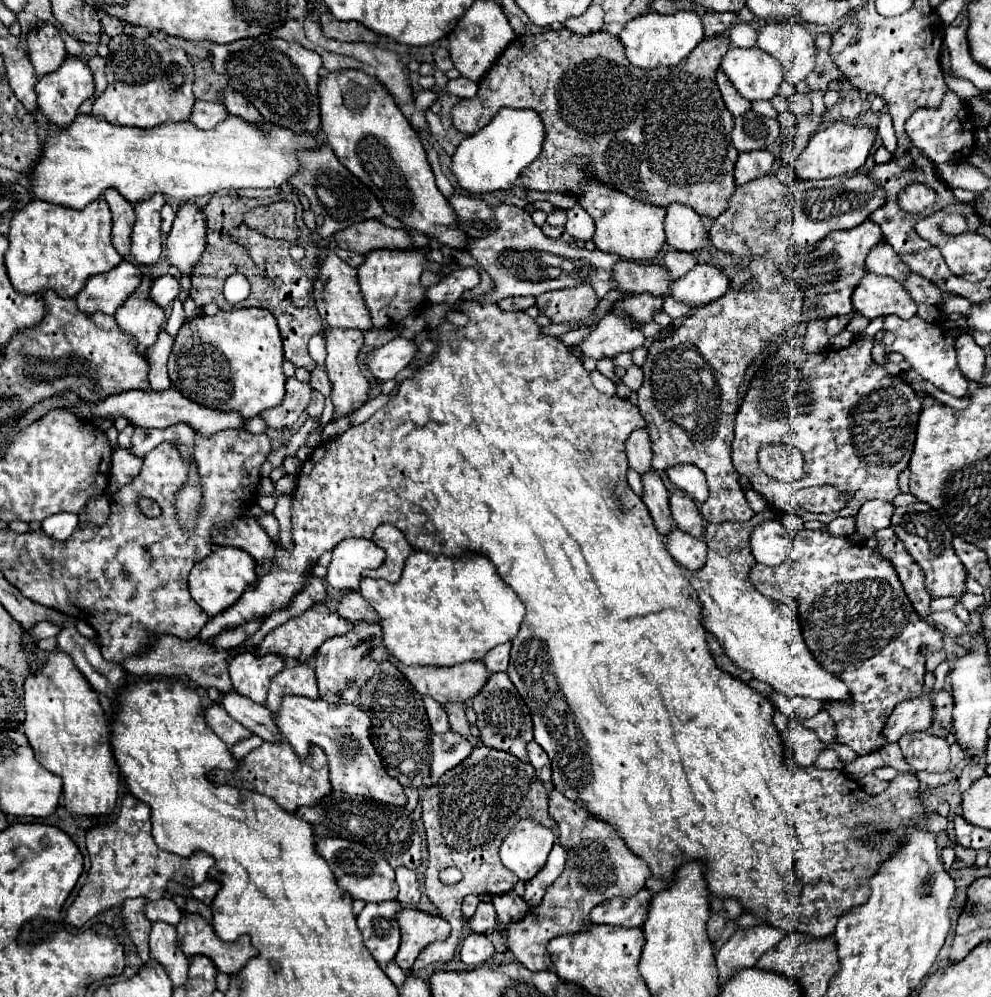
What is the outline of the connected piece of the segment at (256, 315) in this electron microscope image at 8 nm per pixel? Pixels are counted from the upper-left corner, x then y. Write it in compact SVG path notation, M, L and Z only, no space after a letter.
M264 308L220 310L216 316L198 316L182 324L168 360L168 374L182 396L206 408L238 412L248 420L284 400L282 360L282 338L270 312Z

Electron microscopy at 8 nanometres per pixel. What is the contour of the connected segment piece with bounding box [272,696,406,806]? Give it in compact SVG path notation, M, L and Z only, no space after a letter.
M284 696L278 712L272 712L272 720L284 740L294 748L298 756L306 756L306 746L316 744L328 756L330 784L334 790L346 794L358 794L372 798L376 802L402 806L406 802L404 786L388 776L370 736L372 720L364 708L358 704L326 704L320 700L310 700L302 696Z

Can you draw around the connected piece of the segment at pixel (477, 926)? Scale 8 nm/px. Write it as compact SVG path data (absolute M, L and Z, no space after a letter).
M480 902L478 904L478 910L474 914L472 920L468 920L470 928L474 932L486 932L486 930L492 930L496 926L496 910L492 906L492 902Z

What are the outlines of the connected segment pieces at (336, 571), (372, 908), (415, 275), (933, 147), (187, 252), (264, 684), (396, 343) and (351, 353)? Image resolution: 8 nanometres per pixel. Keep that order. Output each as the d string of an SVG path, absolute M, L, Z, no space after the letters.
M346 538L332 550L326 582L340 590L358 590L362 570L378 568L384 562L384 550L366 538Z
M394 902L366 904L358 914L358 928L362 932L364 944L380 966L394 960L400 946L400 928L396 922L396 912L402 906Z
M424 248L410 250L372 250L364 254L364 262L358 266L358 284L362 296L372 316L374 328L384 328L394 322L400 322L414 308L424 304L424 286L420 284L420 274L428 268Z
M948 90L942 98L942 104L938 108L918 108L914 114L906 120L906 134L910 136L912 144L934 162L964 162L972 154L974 148L974 122L966 110L966 104L962 98Z
M186 202L172 224L172 230L166 240L166 254L172 266L176 266L182 274L190 276L192 268L196 268L202 258L206 246L206 222L204 214L198 206Z
M250 652L238 654L238 660L230 664L230 678L232 686L248 696L250 700L264 704L270 680L284 668L284 660L278 654L254 656Z
M394 338L388 344L374 348L372 352L366 354L366 368L378 378L380 382L396 378L396 374L414 358L416 346L412 340L406 338Z
M326 328L324 330L324 340L326 340L326 372L328 378L332 382L332 402L334 402L334 416L332 420L344 416L350 410L360 408L368 398L368 390L370 390L370 380L362 374L358 362L356 362L356 354L360 352L362 344L364 344L364 332L362 330L352 330L352 328Z

